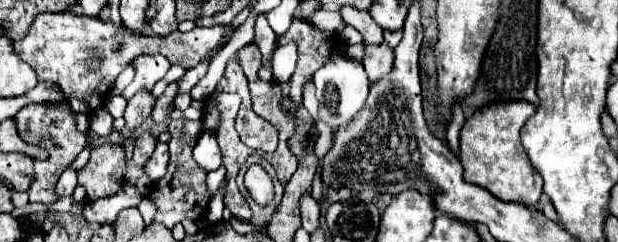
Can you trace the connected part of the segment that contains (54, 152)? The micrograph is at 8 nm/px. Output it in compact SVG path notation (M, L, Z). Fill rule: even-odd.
M66 100L24 106L16 114L16 126L18 126L18 134L20 134L22 140L26 140L28 144L42 146L42 148L46 148L50 152L50 158L46 162L36 160L36 180L32 182L28 194L30 194L30 202L52 204L52 202L58 200L58 196L54 194L54 186L56 186L60 174L84 150L84 146L86 146L86 134L78 130L78 126L76 126L76 114L72 112L72 108L68 108Z

